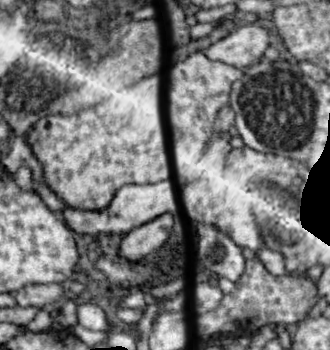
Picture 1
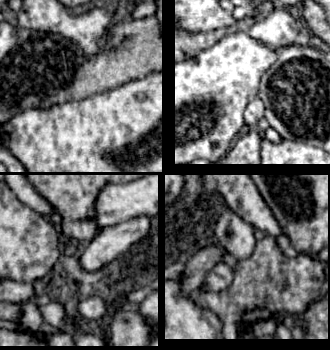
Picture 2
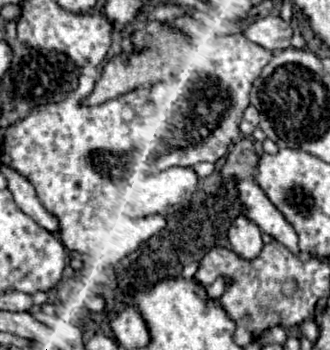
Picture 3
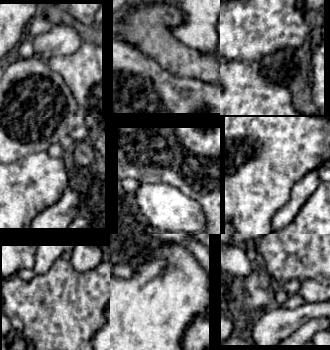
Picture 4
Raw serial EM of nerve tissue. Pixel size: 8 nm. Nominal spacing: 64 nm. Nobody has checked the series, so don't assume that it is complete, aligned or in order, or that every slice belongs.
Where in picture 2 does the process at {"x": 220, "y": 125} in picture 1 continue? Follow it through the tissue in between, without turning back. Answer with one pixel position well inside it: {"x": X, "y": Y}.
{"x": 254, "y": 113}

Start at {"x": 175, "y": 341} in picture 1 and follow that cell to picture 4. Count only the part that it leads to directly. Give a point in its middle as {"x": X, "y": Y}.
{"x": 202, "y": 334}

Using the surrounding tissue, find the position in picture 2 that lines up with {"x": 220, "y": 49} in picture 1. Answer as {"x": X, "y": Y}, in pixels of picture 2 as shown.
{"x": 257, "y": 35}

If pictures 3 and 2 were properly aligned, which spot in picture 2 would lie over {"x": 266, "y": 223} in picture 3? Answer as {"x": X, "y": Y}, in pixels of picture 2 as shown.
{"x": 259, "y": 218}

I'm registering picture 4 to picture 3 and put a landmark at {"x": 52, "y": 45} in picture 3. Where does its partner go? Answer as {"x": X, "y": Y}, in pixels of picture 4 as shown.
{"x": 267, "y": 36}

